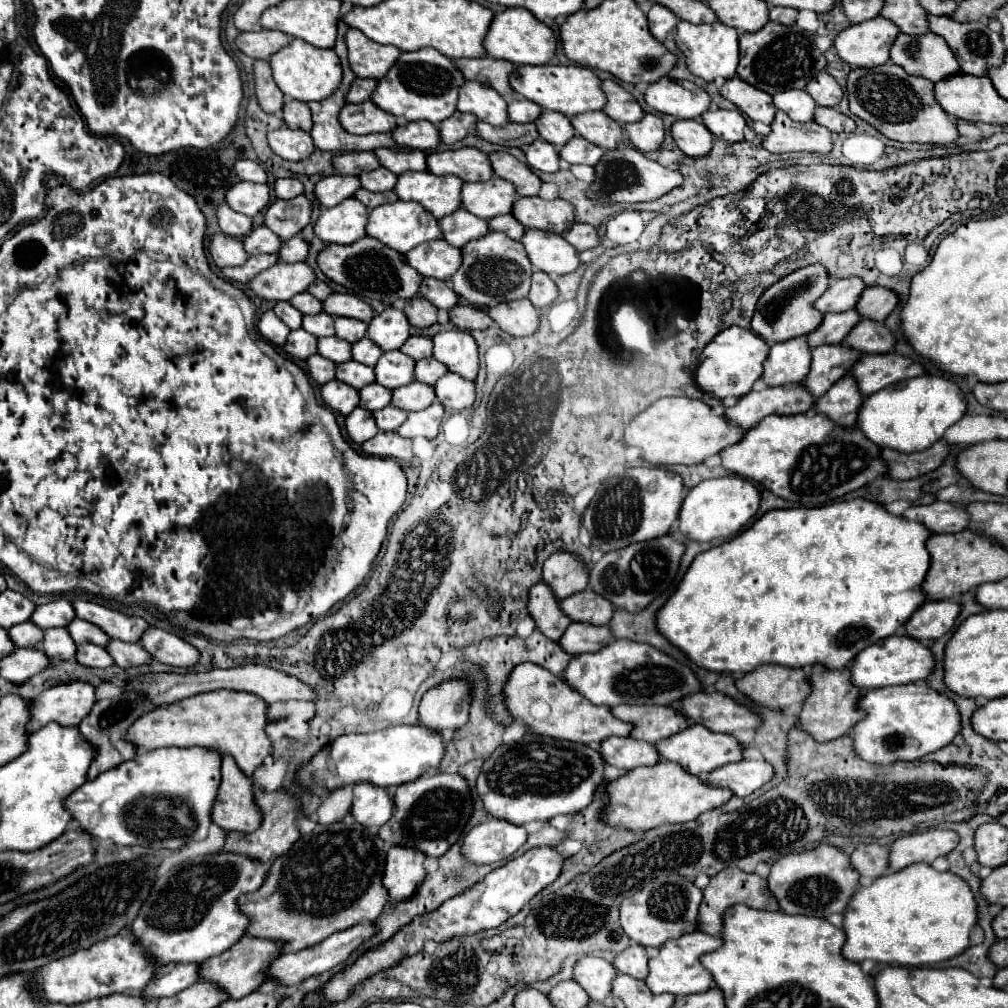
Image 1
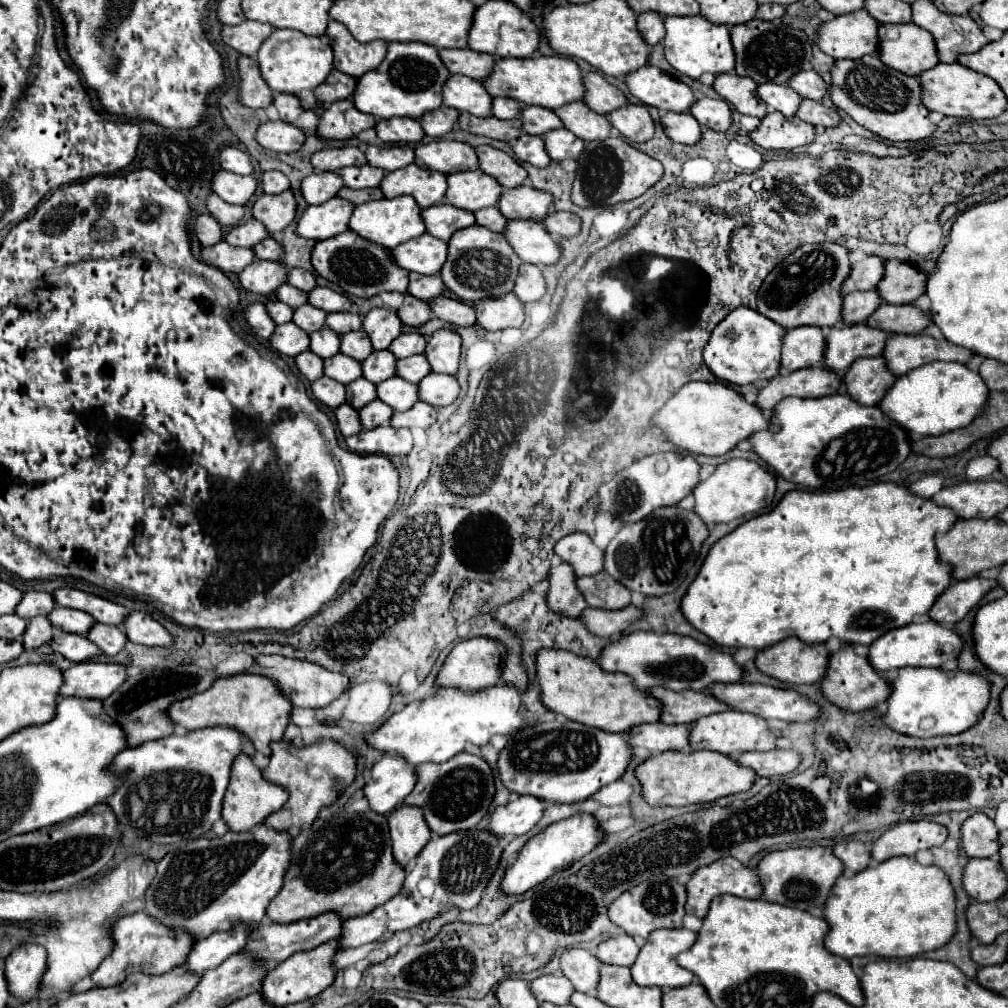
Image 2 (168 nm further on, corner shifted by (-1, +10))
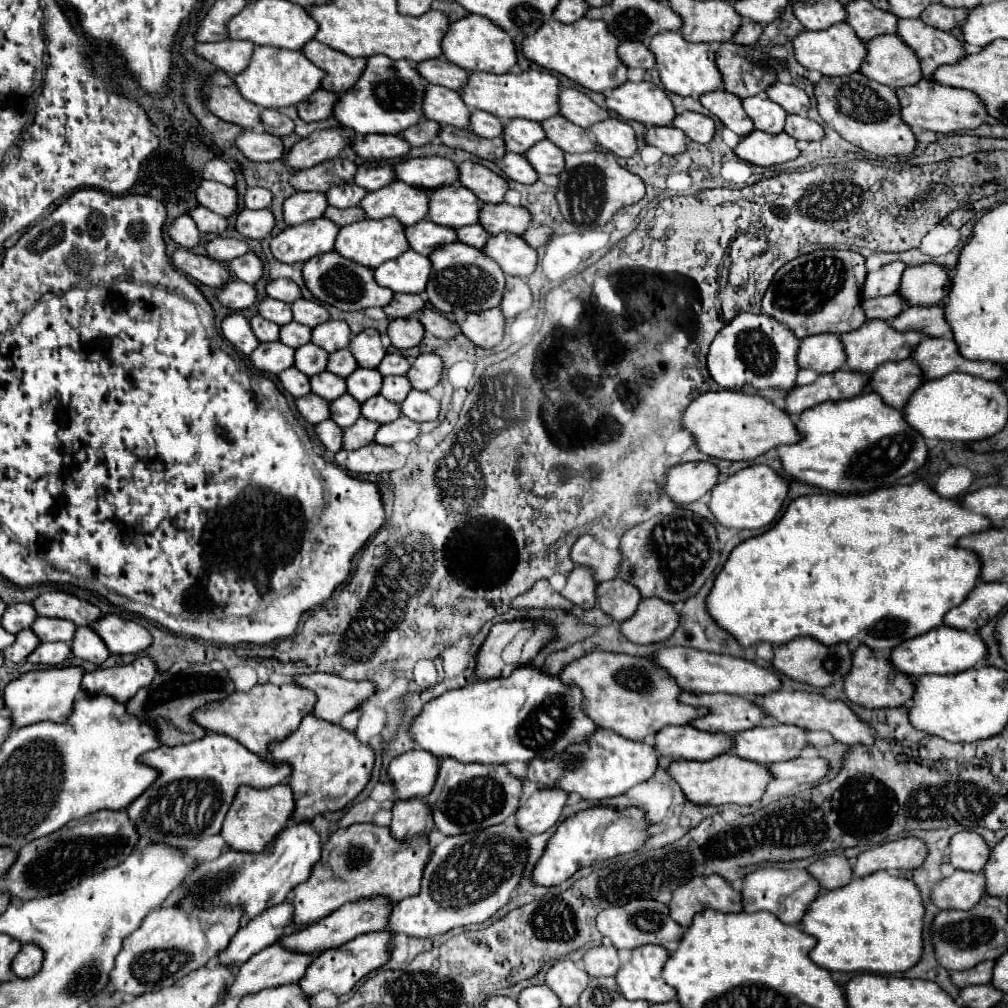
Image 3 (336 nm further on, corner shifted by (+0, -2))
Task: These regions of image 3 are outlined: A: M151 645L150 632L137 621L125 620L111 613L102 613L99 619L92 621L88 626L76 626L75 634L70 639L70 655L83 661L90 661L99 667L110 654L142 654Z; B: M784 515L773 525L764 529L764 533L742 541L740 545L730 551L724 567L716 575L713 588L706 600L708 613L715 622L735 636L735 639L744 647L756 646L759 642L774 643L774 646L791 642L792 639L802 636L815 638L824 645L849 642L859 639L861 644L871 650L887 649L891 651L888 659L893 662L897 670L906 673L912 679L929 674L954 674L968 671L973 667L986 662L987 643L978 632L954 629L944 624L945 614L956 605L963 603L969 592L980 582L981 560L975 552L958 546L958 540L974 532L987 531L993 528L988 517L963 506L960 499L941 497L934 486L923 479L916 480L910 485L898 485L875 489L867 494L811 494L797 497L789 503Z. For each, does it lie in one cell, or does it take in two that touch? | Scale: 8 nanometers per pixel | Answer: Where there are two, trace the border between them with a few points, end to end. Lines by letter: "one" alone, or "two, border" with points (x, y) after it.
A: two, border (88, 625), (100, 639), (110, 653)
B: two, border (944, 624), (934, 626), (912, 638), (907, 638), (890, 650)

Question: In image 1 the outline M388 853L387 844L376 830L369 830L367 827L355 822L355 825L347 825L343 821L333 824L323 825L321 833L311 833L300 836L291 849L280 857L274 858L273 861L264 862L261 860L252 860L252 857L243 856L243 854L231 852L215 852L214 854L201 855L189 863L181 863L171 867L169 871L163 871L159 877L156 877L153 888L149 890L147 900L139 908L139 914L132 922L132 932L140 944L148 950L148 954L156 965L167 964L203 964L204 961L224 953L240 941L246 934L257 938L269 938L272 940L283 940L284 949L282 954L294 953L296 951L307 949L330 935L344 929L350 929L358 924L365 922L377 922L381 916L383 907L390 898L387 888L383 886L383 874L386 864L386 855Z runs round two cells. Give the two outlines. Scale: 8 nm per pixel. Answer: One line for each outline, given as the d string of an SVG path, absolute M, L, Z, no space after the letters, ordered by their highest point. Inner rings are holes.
M343 821L325 824L321 833L315 831L300 836L287 853L274 858L260 889L239 896L241 912L251 919L246 934L257 938L283 940L282 954L285 954L307 949L333 933L355 925L377 922L390 898L382 880L387 853L387 844L380 834L357 822L355 825L347 825Z
M215 852L214 854L201 855L189 863L181 863L181 865L175 865L171 867L169 871L163 871L159 877L156 877L153 888L149 890L147 900L143 902L141 908L139 908L139 914L132 922L132 932L140 944L143 944L144 948L148 950L148 954L156 965L167 964L203 964L204 961L210 960L211 957L216 957L220 953L224 953L227 949L230 949L235 945L236 941L240 941L246 935L246 930L251 919L241 912L238 900L240 895L251 893L257 889L260 889L268 874L268 869L272 867L272 861L264 862L261 860L252 860L252 857L243 856L243 854L231 853L231 852Z

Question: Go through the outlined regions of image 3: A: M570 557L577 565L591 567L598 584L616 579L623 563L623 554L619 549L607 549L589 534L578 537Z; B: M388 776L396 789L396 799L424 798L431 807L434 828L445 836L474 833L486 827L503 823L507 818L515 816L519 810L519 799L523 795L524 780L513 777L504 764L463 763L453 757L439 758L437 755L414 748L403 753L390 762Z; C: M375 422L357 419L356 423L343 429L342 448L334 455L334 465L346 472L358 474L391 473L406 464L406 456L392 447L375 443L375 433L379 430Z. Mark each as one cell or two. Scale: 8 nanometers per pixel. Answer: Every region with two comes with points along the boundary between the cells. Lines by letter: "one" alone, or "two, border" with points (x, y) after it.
A: one
B: two, border (442, 758), (432, 789), (425, 799)
C: two, border (374, 440), (353, 450), (342, 448)

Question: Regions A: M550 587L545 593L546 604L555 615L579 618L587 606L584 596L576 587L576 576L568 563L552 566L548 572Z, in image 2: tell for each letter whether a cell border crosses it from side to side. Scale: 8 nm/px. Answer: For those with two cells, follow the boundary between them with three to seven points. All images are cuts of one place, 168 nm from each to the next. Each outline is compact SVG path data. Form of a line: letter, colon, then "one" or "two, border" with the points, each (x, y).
A: one

